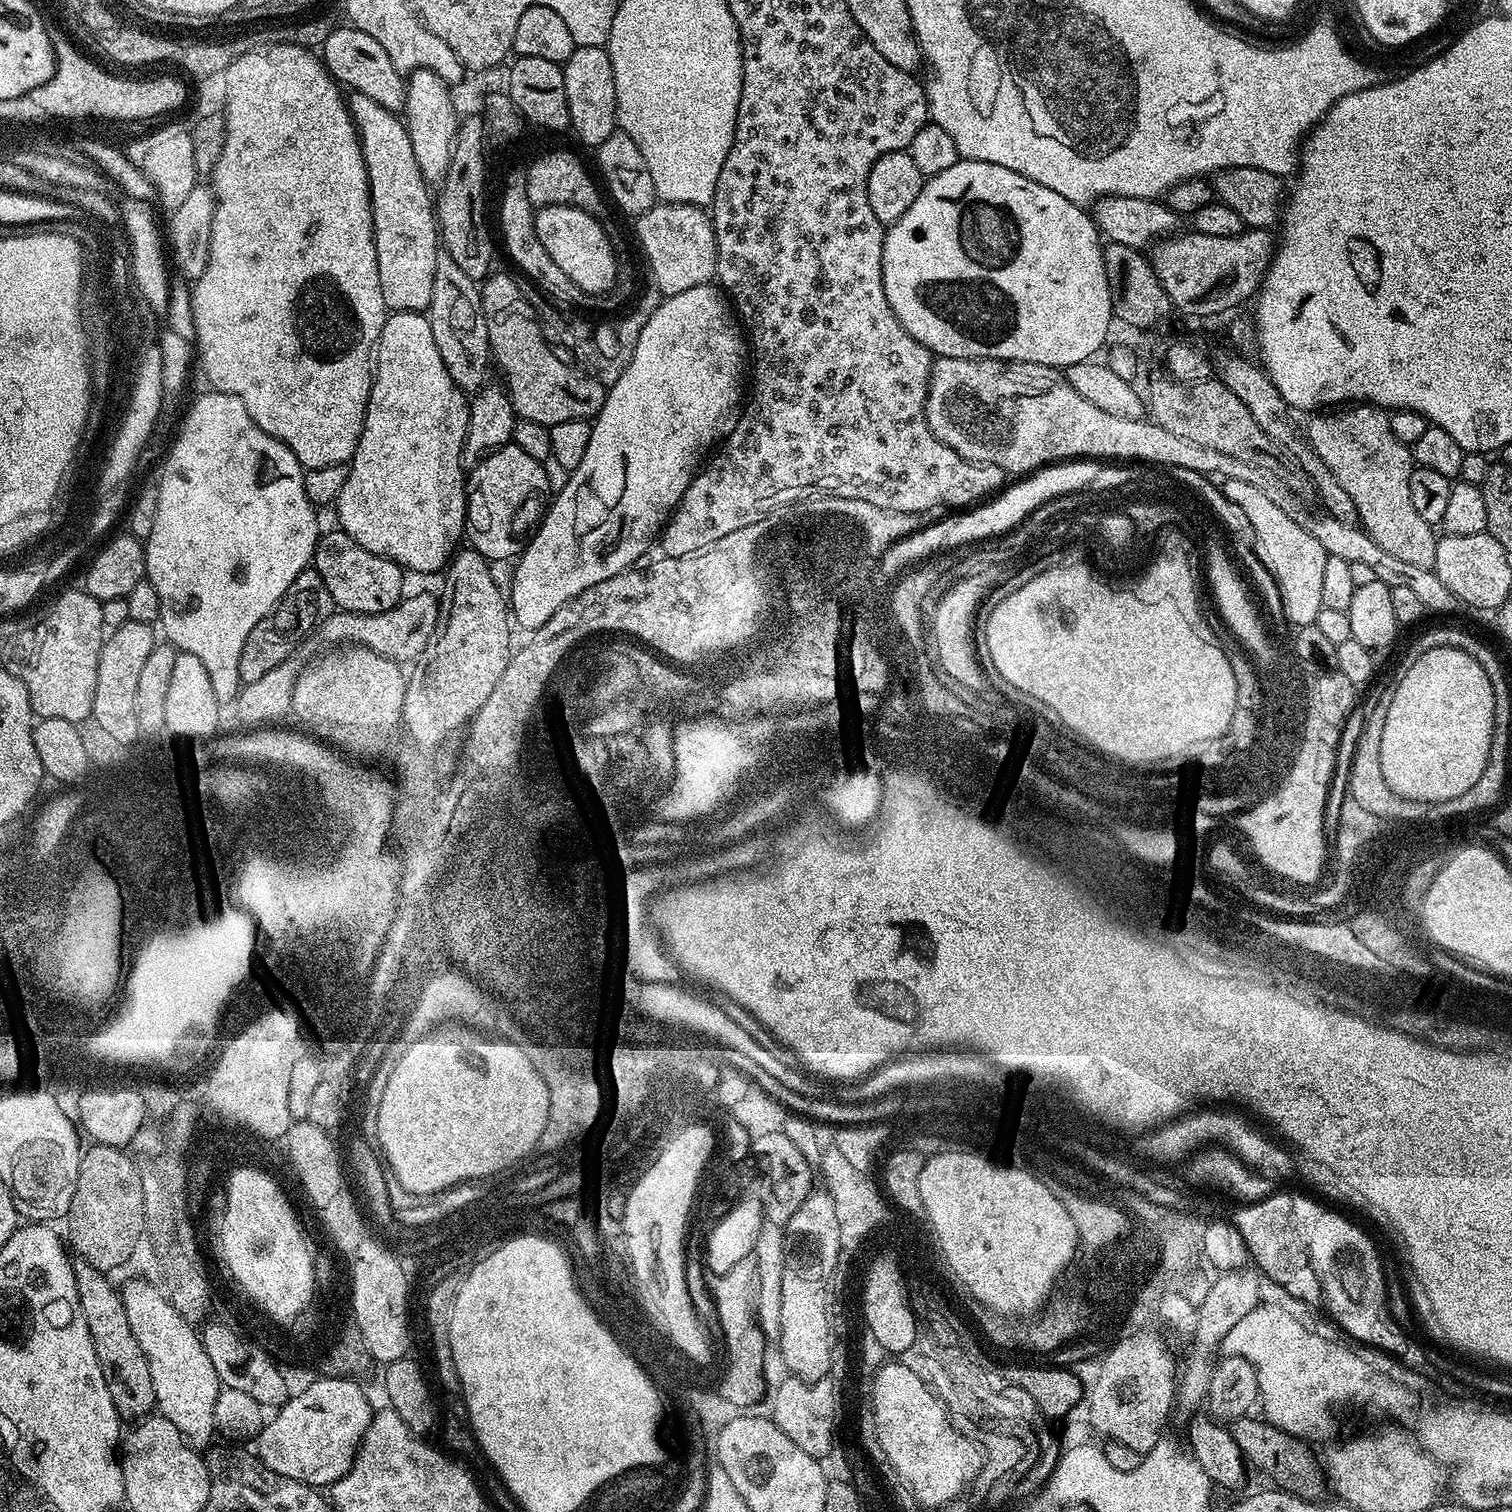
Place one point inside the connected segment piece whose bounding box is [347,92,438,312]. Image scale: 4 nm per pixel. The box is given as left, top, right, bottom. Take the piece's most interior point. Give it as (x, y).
(403, 214)

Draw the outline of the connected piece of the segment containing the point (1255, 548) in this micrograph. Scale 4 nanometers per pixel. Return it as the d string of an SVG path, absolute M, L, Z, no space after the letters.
M1224 480L1224 496L1244 515L1248 528L1252 531L1250 551L1258 562L1273 576L1277 586L1276 596L1280 600L1283 619L1292 626L1315 624L1318 610L1322 608L1322 578L1326 571L1326 550L1307 532L1290 514L1278 510L1258 486L1250 486L1250 482Z

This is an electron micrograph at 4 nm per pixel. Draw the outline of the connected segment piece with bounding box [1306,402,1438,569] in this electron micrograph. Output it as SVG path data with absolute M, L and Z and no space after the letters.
M1363 402L1325 412L1328 412L1325 416L1311 417L1313 420L1308 424L1308 432L1306 428L1306 439L1315 450L1316 457L1328 467L1334 478L1338 478L1338 486L1342 486L1342 490L1350 494L1350 499L1360 515L1359 527L1370 538L1374 538L1374 542L1378 542L1382 550L1394 554L1394 558L1402 558L1402 562L1410 562L1413 566L1434 569L1434 550L1438 536L1437 533L1432 533L1435 532L1433 525L1419 516L1414 501L1410 499L1410 474L1414 467L1412 450L1409 445L1394 438L1394 430L1390 428L1388 421L1389 413Z

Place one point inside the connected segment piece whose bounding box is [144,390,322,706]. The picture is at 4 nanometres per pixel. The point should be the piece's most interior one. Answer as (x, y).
(234, 527)

